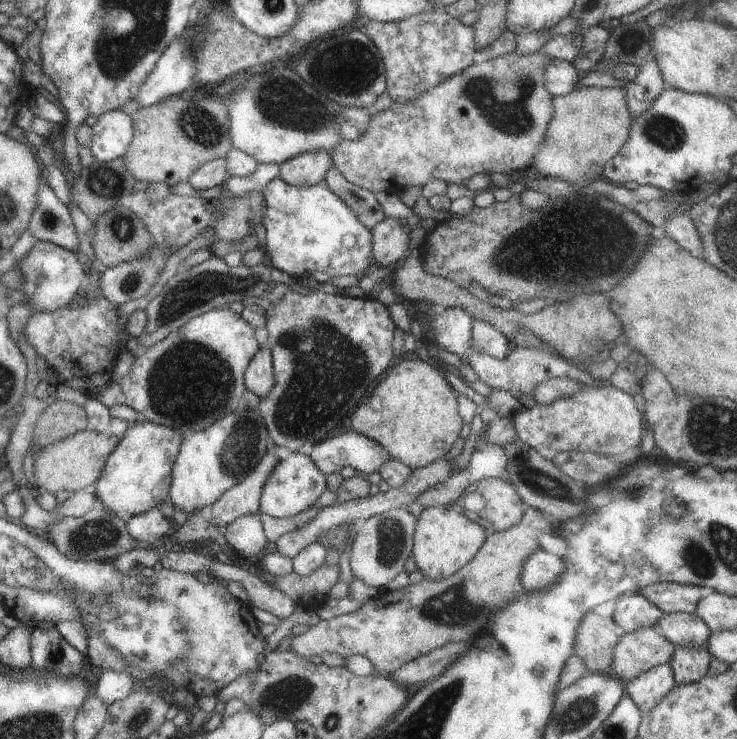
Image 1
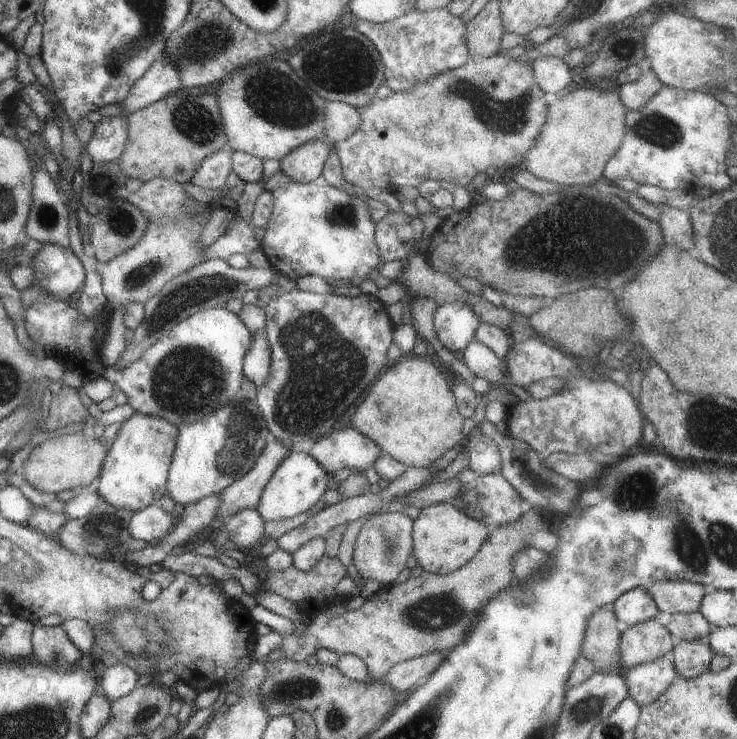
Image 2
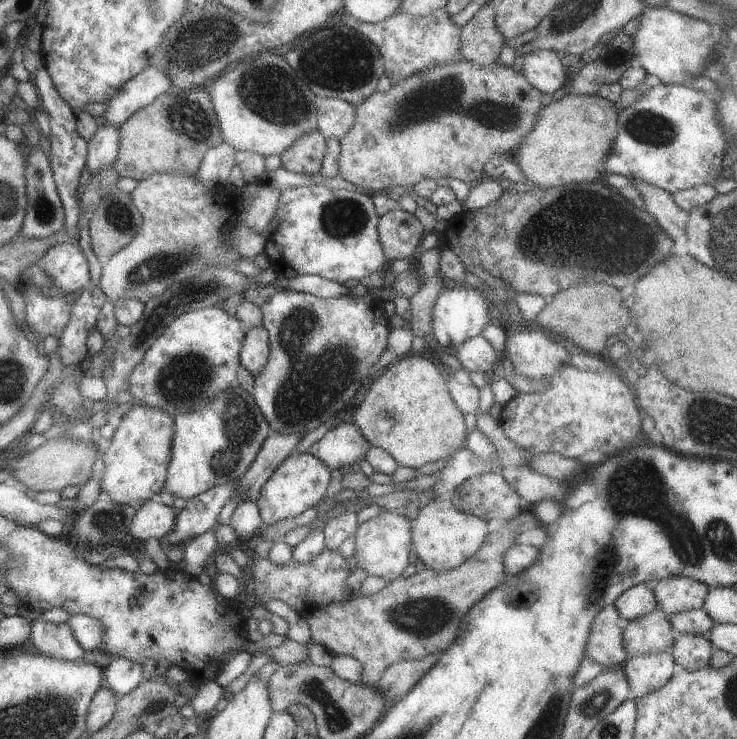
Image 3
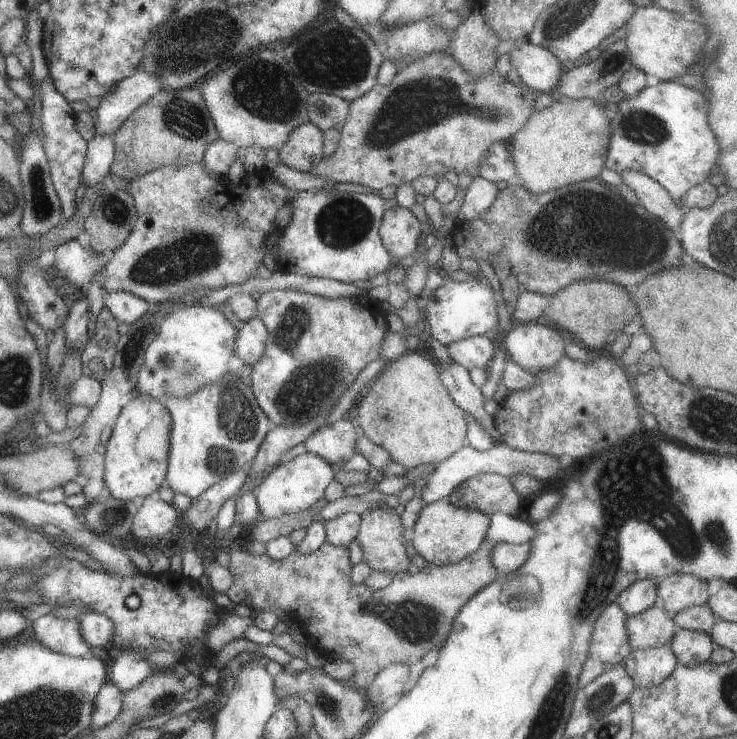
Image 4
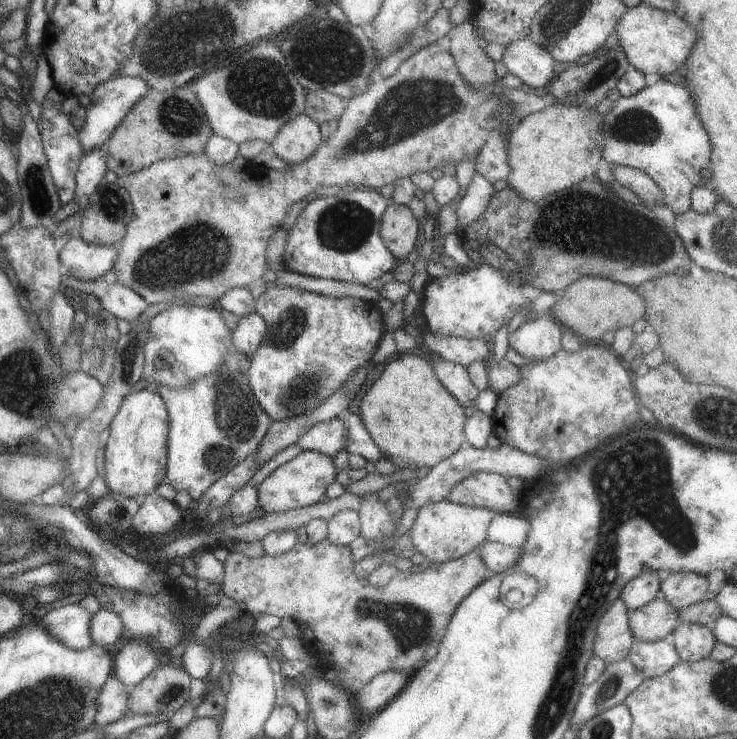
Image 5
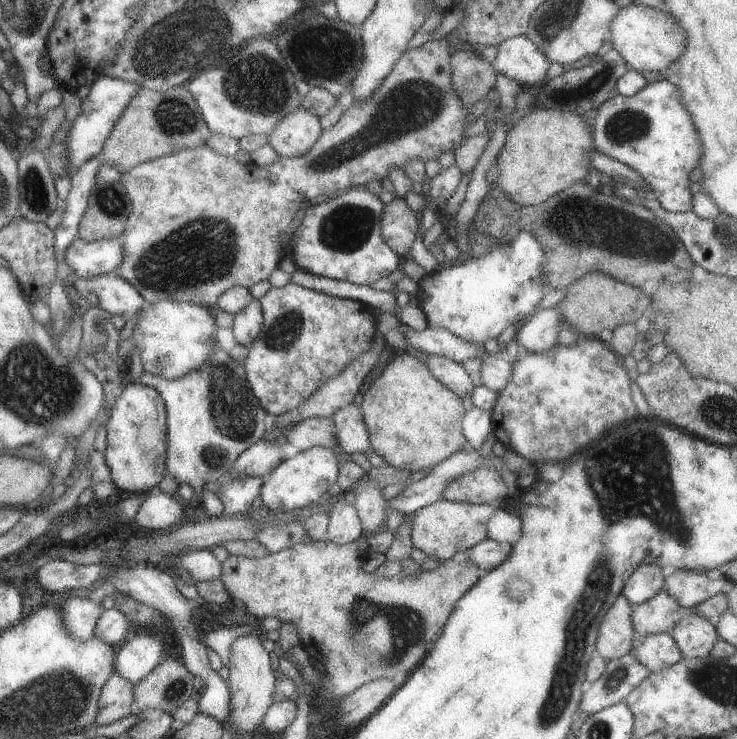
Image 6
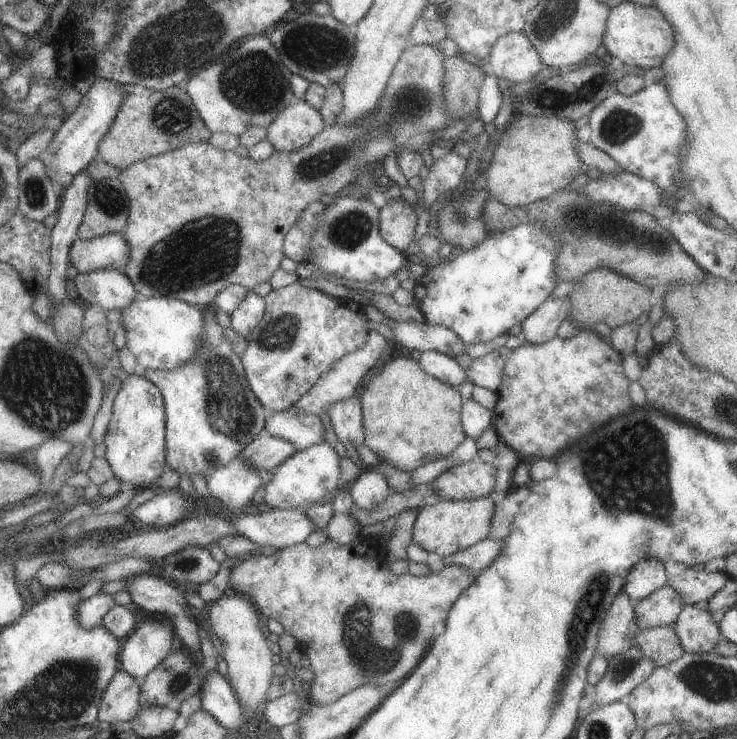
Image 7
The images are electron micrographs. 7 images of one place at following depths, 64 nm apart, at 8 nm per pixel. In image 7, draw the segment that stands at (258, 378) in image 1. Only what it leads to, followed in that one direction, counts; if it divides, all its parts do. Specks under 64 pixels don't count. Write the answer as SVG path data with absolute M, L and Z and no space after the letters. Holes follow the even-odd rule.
M253 290L245 296L242 304L231 312L231 329L246 340L247 336L262 320L265 311L264 299L256 295Z

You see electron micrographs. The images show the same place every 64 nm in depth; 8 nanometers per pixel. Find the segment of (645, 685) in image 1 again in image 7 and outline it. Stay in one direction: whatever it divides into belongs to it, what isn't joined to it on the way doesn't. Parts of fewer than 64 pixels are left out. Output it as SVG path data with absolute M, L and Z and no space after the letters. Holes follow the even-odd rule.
M673 624L651 629L640 629L634 637L633 644L656 667L666 666L685 653L676 636Z

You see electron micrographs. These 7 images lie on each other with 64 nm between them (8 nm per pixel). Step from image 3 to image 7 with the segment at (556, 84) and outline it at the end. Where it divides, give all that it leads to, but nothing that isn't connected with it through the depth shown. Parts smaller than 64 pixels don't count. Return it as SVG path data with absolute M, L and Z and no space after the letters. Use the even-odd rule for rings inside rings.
M523 31L502 35L490 49L485 72L513 82L530 82L545 68L538 51Z

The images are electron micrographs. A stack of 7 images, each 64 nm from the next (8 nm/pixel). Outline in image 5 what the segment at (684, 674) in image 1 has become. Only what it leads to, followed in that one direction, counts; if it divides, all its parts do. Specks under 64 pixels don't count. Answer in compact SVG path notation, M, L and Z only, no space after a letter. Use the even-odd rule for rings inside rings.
M694 623L678 624L669 639L683 663L698 662L708 658L717 643L712 630Z

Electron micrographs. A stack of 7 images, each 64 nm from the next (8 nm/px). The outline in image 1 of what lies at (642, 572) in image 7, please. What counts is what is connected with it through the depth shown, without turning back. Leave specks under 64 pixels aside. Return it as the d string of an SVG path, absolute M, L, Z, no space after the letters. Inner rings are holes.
M628 592L616 598L613 619L629 633L642 627L656 625L662 611L646 597L637 592Z

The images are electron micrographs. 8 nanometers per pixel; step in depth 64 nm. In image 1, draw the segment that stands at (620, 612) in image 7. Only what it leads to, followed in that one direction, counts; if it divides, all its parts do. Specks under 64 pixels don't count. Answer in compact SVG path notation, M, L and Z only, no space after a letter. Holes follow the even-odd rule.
M588 611L577 628L573 654L584 662L588 673L607 672L612 664L613 648L625 633L612 616Z

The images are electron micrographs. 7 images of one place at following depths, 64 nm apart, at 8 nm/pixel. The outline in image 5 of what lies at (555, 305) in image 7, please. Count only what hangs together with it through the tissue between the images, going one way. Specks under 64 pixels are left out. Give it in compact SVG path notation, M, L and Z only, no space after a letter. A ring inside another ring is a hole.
M542 313L537 317L522 323L514 332L511 332L508 337L509 348L520 354L527 362L528 361L543 361L551 356L554 356L562 345L560 344L561 337L565 330L555 321L548 313Z

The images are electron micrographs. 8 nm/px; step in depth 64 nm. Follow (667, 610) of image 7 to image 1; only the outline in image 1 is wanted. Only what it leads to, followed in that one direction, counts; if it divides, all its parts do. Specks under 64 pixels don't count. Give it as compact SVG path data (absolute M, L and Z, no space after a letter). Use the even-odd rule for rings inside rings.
M656 625L625 633L613 648L610 672L624 684L653 666L664 664L675 651L675 644L663 637Z

